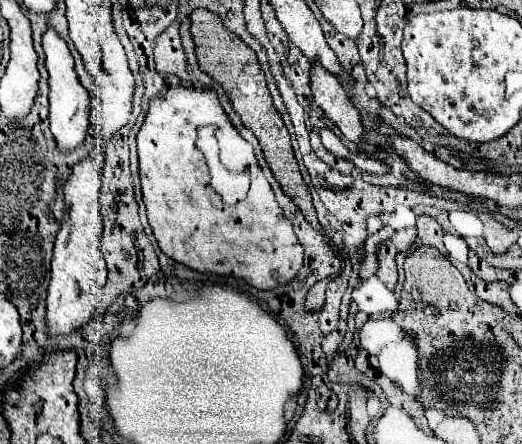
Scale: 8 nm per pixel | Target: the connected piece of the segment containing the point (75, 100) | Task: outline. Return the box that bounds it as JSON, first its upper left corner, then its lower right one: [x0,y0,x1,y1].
[43,30,89,152]

